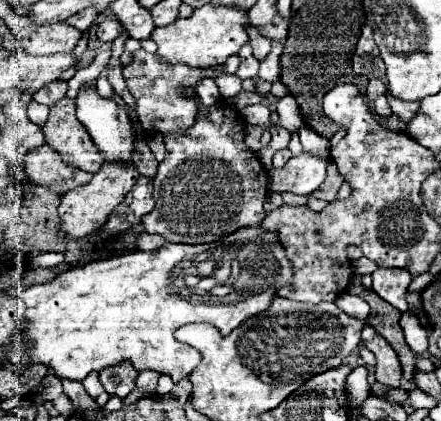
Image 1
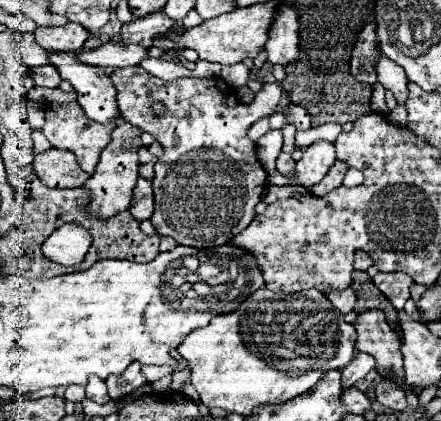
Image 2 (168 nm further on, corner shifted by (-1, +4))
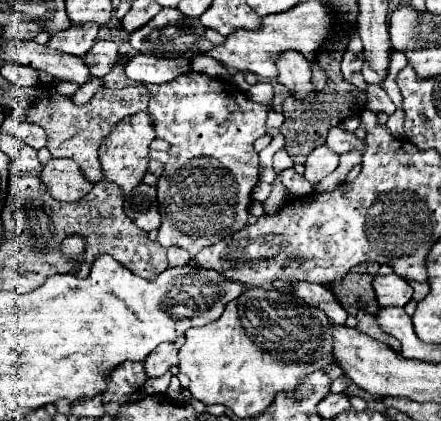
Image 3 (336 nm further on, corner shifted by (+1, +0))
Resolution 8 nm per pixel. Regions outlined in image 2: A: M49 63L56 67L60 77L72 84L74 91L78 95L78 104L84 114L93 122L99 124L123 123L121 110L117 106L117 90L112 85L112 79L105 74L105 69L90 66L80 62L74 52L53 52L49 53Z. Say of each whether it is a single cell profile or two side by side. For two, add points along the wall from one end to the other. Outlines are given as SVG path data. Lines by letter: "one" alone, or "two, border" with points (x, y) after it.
A: one

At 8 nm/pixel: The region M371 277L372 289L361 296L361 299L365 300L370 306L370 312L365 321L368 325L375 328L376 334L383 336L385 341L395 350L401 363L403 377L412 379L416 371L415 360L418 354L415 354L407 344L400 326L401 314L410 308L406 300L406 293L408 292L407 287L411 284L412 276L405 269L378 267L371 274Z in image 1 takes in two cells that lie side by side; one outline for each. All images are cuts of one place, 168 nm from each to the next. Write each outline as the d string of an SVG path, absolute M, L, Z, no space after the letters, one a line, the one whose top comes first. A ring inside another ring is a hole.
M378 267L372 277L372 291L380 298L386 300L388 304L394 306L399 312L405 312L410 308L406 300L408 286L411 284L412 276L400 268L381 268Z
M372 290L362 294L361 299L365 300L370 306L369 315L365 320L366 323L375 328L376 334L383 336L385 341L395 350L401 363L403 377L412 379L416 371L415 360L418 354L411 350L405 340L400 326L402 312L396 310L394 306L388 304L386 300L380 298Z

